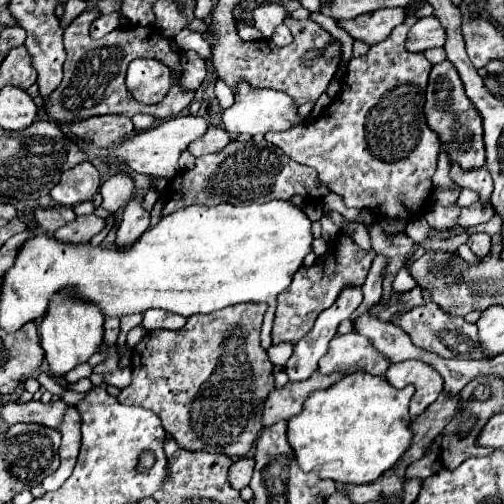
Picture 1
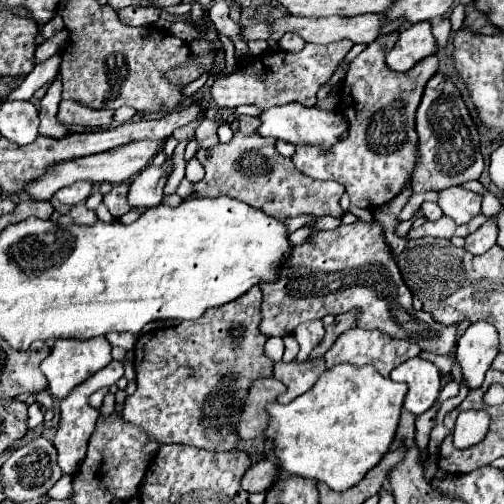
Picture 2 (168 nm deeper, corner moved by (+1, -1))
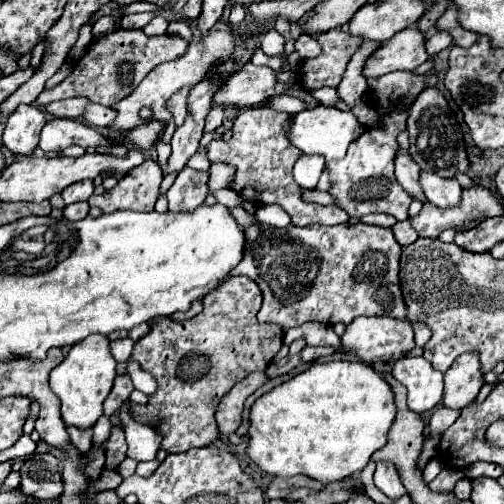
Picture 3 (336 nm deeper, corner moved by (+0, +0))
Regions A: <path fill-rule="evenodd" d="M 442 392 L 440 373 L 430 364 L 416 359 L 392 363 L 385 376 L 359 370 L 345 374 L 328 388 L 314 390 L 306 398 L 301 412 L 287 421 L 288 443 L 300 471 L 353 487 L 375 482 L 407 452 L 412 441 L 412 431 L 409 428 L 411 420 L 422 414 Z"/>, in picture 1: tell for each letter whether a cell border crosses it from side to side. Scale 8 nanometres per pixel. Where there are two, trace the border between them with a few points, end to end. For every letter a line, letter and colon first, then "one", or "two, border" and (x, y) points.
A: two, border (385, 376), (395, 387), (409, 384), (414, 389), (408, 405), (408, 413), (412, 418)

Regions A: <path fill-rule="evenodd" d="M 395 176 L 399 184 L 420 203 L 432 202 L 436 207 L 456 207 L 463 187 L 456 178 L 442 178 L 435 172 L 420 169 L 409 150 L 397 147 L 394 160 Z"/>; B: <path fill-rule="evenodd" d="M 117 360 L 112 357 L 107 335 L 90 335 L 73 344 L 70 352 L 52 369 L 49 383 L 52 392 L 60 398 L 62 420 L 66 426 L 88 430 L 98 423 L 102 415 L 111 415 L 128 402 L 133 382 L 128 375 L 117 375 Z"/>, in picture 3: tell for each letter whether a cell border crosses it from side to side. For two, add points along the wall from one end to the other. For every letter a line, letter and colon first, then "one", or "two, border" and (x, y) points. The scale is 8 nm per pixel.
A: two, border (421, 169), (418, 175), (418, 182), (428, 201)
B: two, border (117, 375), (113, 380), (111, 390), (102, 404), (102, 408), (106, 413)

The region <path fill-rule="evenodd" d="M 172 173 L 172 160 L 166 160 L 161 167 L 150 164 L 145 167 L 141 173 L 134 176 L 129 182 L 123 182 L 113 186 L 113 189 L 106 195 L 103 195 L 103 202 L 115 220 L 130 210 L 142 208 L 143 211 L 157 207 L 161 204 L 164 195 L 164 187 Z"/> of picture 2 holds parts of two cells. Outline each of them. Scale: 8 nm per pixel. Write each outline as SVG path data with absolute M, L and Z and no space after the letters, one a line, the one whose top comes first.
M166 160L161 167L150 164L141 173L129 181L127 203L131 210L142 208L143 211L161 204L164 187L172 173L172 160Z
M123 182L113 186L113 189L103 195L103 202L115 220L131 210L127 203L127 192L129 192L129 182Z

